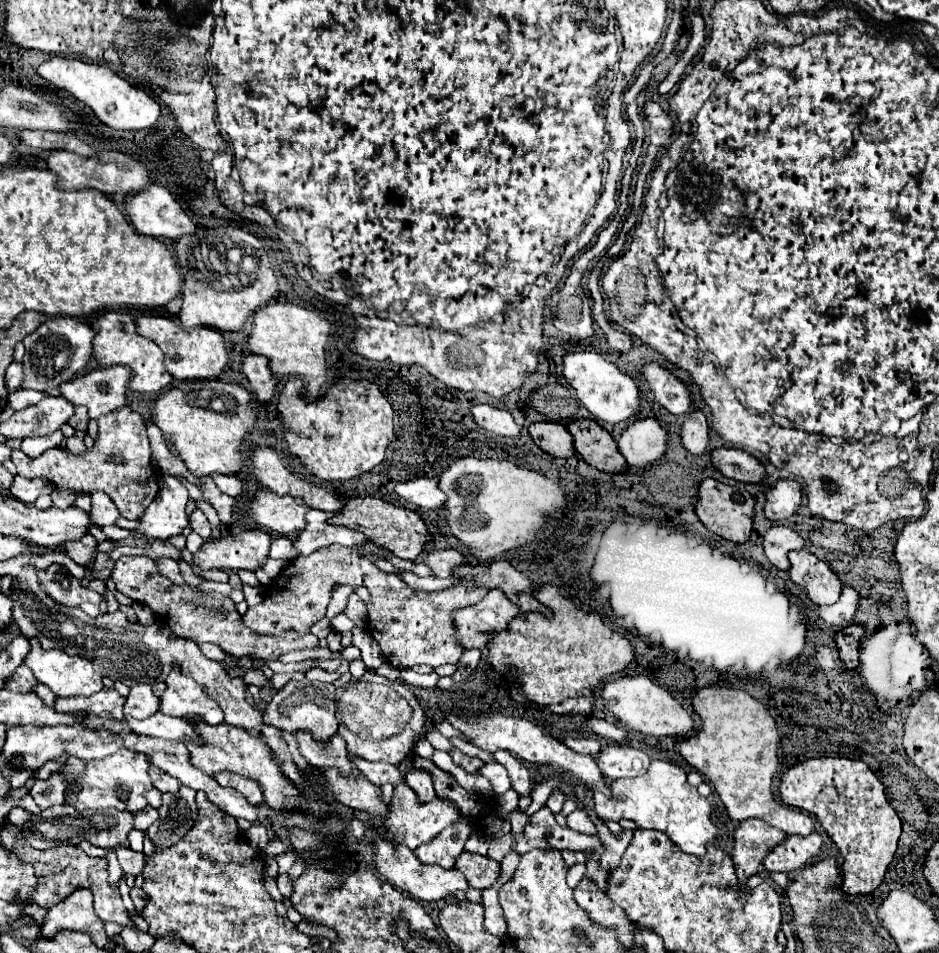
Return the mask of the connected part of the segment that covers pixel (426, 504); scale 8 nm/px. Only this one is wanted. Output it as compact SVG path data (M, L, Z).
M418 478L402 482L394 488L396 496L418 506L418 508L440 508L444 504L444 494L436 488L438 478Z

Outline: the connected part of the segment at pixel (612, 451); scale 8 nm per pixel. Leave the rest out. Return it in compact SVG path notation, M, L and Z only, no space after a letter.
M580 418L570 422L566 428L574 438L574 450L586 464L610 474L626 470L626 460L620 456L614 438L596 424L596 420Z

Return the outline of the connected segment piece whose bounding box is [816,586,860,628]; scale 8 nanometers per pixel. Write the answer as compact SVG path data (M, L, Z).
M842 588L840 600L832 606L818 606L816 608L816 616L820 620L824 620L826 624L844 628L844 624L850 624L850 620L854 618L856 610L858 610L858 602L860 602L860 594L854 588Z

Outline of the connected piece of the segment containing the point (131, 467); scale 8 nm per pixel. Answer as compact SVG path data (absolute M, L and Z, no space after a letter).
M128 406L98 418L98 436L94 438L94 446L84 454L52 448L38 458L30 458L22 450L14 450L10 460L16 464L20 476L44 478L58 490L68 488L78 494L92 494L96 490L106 492L124 518L140 518L140 512L148 508L160 490L160 476L156 470L152 470L146 424L142 416Z

